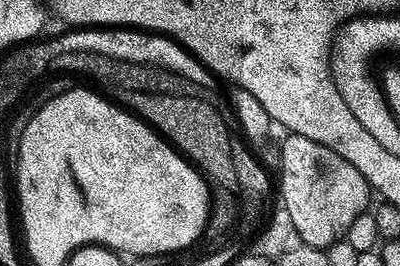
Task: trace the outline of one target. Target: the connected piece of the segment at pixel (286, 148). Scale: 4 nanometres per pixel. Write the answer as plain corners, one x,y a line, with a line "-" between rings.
290,133
281,138
282,165
282,197
280,204
292,215
293,226
299,232
302,244
313,249
329,250
329,245
341,242
345,238
348,227
356,220
356,215
367,212
371,204
372,190
348,159
340,159
336,151
328,151
320,143
312,139
304,139
304,135

